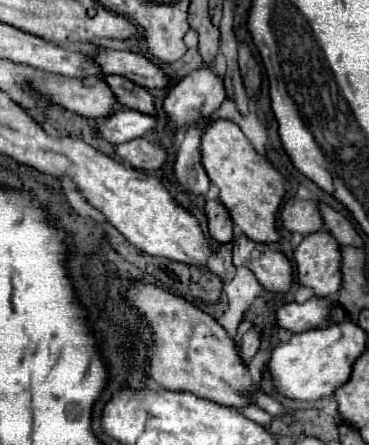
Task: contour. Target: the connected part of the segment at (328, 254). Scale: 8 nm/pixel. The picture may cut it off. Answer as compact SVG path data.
M327 233L307 235L293 251L297 281L313 289L315 297L331 297L339 291L339 243Z

